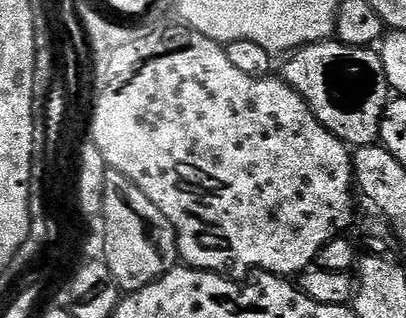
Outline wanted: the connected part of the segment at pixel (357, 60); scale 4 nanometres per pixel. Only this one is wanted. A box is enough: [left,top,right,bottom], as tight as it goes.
[282,41,390,149]

